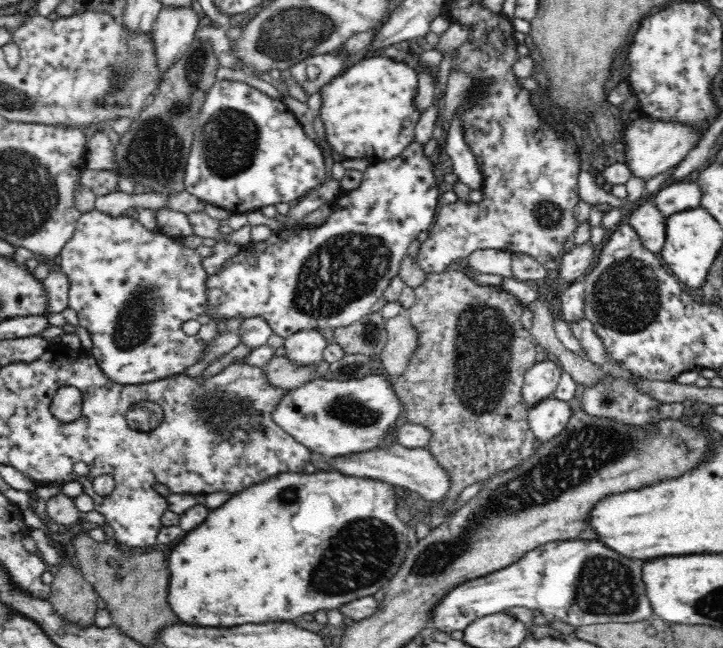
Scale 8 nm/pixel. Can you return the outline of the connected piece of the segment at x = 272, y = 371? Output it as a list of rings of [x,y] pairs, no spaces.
[[[285,356],[272,357],[262,369],[267,383],[284,391],[302,386],[319,375],[316,364],[294,366]]]

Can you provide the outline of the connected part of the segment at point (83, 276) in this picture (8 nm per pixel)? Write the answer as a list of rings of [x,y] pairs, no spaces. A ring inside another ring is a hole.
[[[95,208],[81,214],[72,238],[62,248],[58,269],[70,283],[68,304],[76,312],[80,326],[89,332],[91,354],[107,379],[116,384],[148,384],[180,375],[201,360],[207,342],[218,335],[218,324],[205,308],[208,274],[202,268],[200,255],[182,247],[178,238],[146,231],[133,213],[108,216]],[[189,320],[200,323],[199,331],[193,336],[182,329]]]

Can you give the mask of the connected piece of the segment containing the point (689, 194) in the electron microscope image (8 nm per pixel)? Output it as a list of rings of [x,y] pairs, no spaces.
[[[682,180],[660,189],[649,200],[656,205],[658,212],[661,212],[661,215],[667,219],[671,214],[700,207],[701,192],[702,189],[700,189],[698,182],[692,183]]]

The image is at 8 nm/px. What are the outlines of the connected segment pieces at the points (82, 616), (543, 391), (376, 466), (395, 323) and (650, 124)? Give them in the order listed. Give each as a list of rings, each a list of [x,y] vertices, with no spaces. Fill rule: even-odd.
[[[59,565],[53,569],[50,604],[54,612],[72,626],[88,628],[94,625],[96,603],[99,601],[81,572],[75,566]]]
[[[540,357],[524,374],[522,395],[528,408],[543,398],[552,397],[564,370],[546,357]]]
[[[396,444],[378,445],[364,452],[335,456],[335,458],[327,457],[326,464],[328,464],[328,468],[332,468],[332,471],[338,471],[348,476],[368,477],[395,486],[403,486],[419,494],[420,498],[434,503],[439,501],[443,494],[449,490],[448,475],[425,447],[404,448]]]
[[[407,313],[386,321],[385,327],[388,340],[378,364],[379,371],[388,378],[402,376],[417,347],[416,329]]]
[[[646,117],[631,120],[624,128],[624,164],[630,175],[640,181],[649,181],[658,175],[667,173],[682,162],[686,155],[700,140],[701,134],[693,132],[687,125],[672,124],[667,121],[652,121]]]

